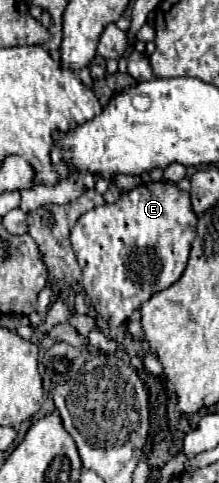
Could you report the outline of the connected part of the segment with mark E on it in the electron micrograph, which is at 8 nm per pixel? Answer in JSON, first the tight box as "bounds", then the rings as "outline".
{"bounds":[70,181,198,327],"outline":[[[166,181],[142,183],[136,189],[124,193],[116,203],[94,207],[78,219],[70,239],[84,275],[82,285],[94,309],[110,327],[120,327],[144,301],[180,279],[186,269],[190,245],[196,237],[196,223],[198,217],[192,211],[190,195]]]}

